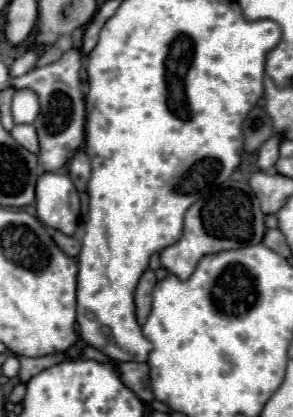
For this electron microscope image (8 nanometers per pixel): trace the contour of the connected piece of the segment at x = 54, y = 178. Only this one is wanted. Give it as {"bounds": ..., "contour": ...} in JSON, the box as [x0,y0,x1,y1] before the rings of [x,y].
{"bounds":[36,172,80,236],"contour":[[[44,172],[36,182],[38,220],[74,236],[80,228],[80,196],[66,172]]]}

